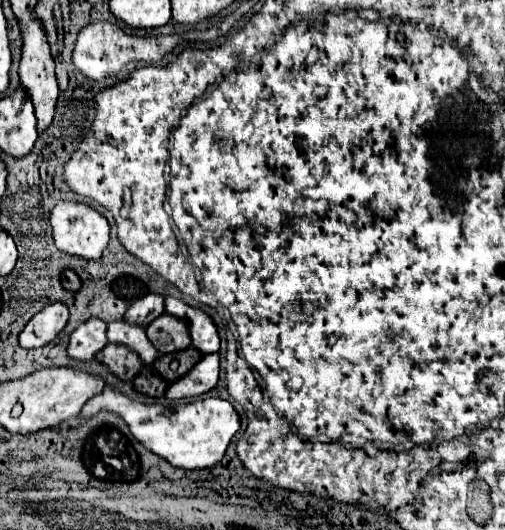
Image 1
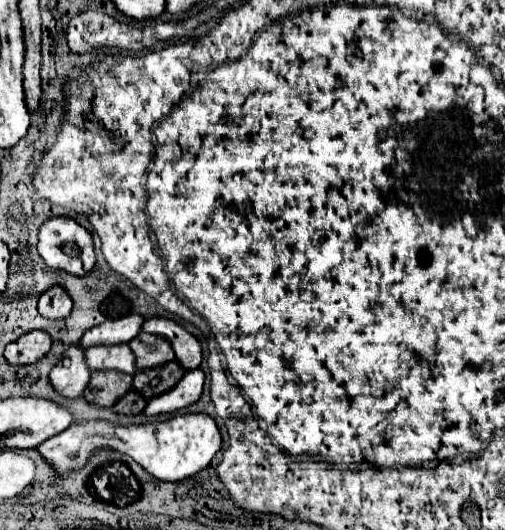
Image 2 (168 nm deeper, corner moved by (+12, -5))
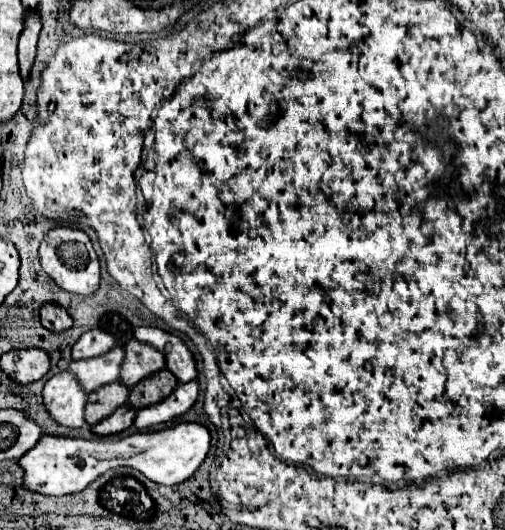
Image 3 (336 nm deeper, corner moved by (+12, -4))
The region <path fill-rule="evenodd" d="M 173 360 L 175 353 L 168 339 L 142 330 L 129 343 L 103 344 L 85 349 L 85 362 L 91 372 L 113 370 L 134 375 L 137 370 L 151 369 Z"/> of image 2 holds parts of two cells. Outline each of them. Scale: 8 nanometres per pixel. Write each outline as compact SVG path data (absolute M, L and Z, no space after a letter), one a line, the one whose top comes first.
M140 330L135 339L129 341L128 346L132 348L136 356L137 370L151 369L175 360L172 344L161 335L153 335Z
M128 343L96 345L85 349L85 362L89 370L120 371L121 374L136 373L136 356Z

